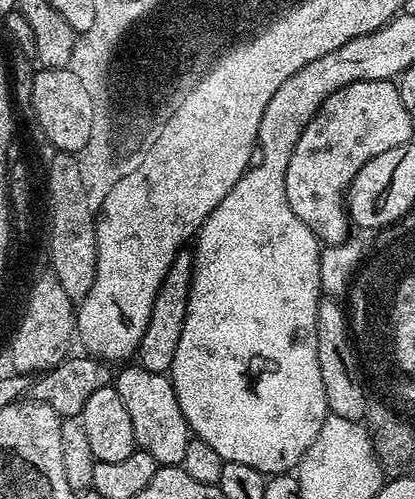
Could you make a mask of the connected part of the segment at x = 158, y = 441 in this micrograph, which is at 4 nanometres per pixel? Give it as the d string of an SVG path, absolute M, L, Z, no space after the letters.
M130 363L119 369L122 370L119 373L117 370L112 384L124 407L128 407L128 415L132 415L135 446L148 451L148 455L152 455L152 459L156 459L159 466L181 466L192 434L190 424L184 419L184 411L180 411L180 403L176 399L176 391L169 376L148 371L139 363Z

